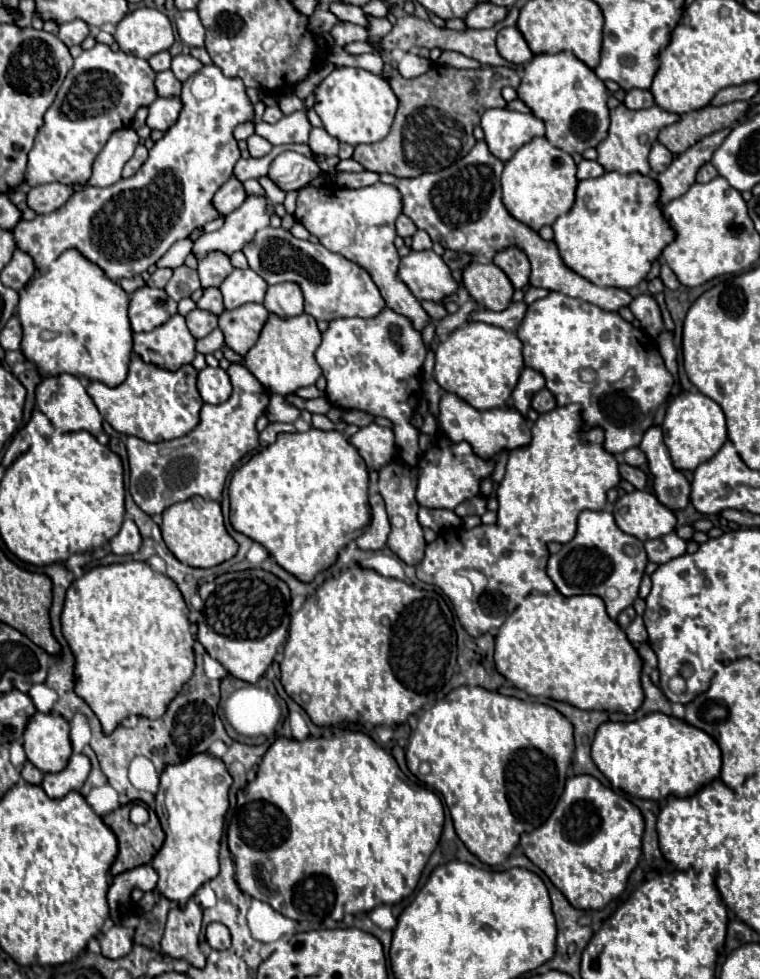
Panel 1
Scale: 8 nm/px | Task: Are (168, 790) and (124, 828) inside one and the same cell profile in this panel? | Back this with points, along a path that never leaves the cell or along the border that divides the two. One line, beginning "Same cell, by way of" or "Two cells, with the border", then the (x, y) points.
Two cells, with the border (150, 864), (165, 841), (163, 827), (153, 807)

